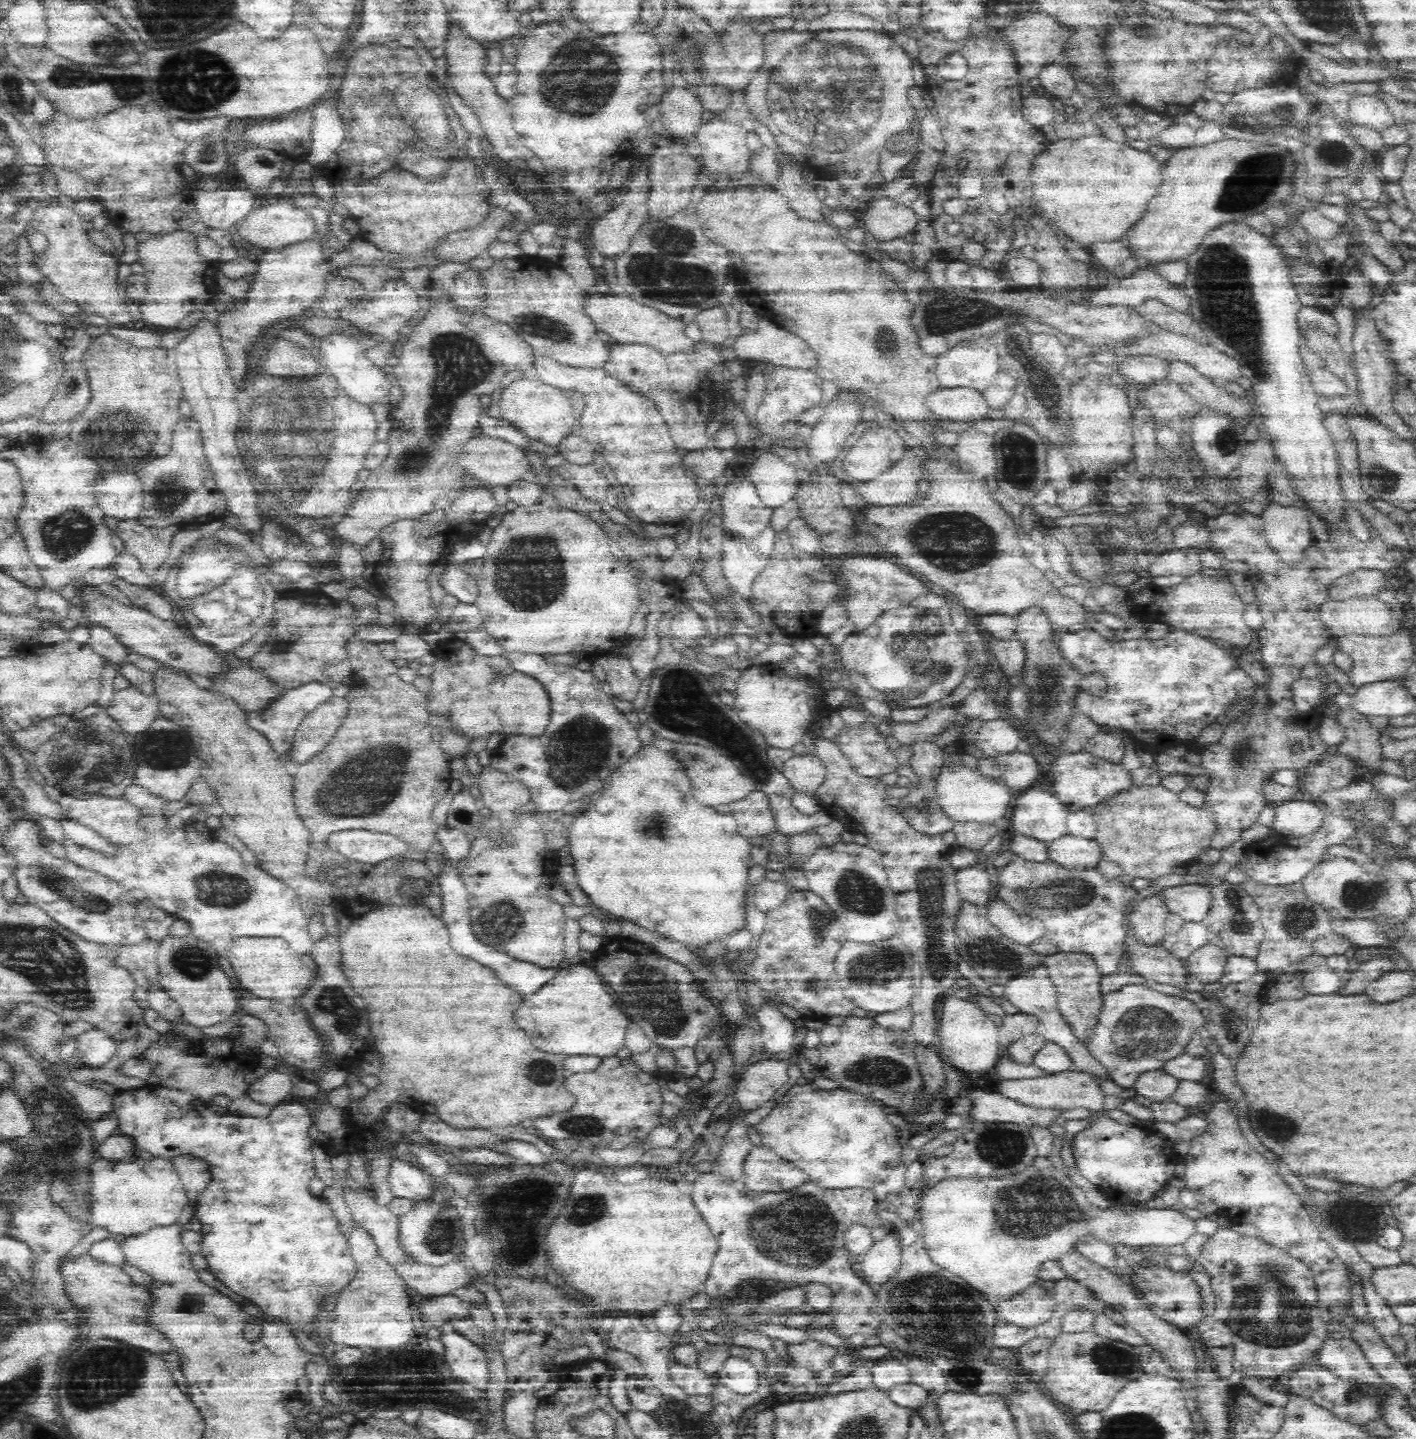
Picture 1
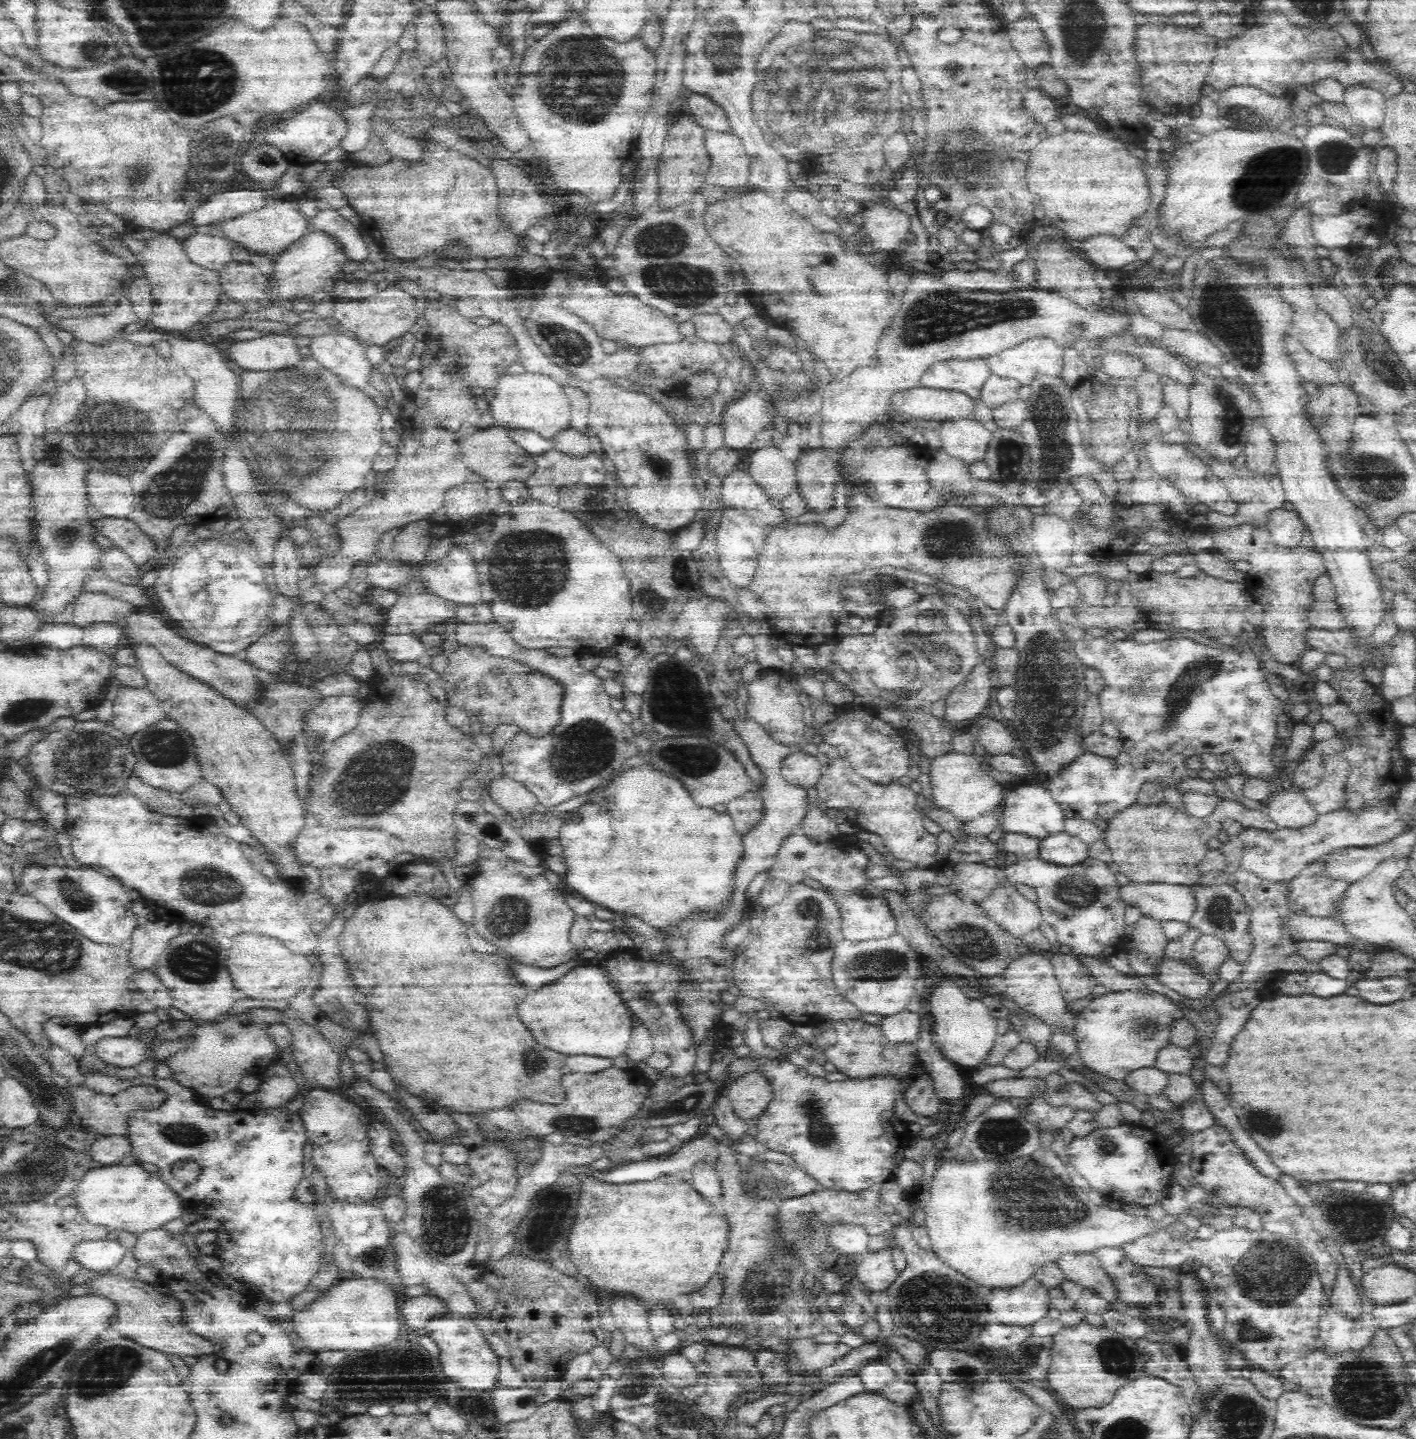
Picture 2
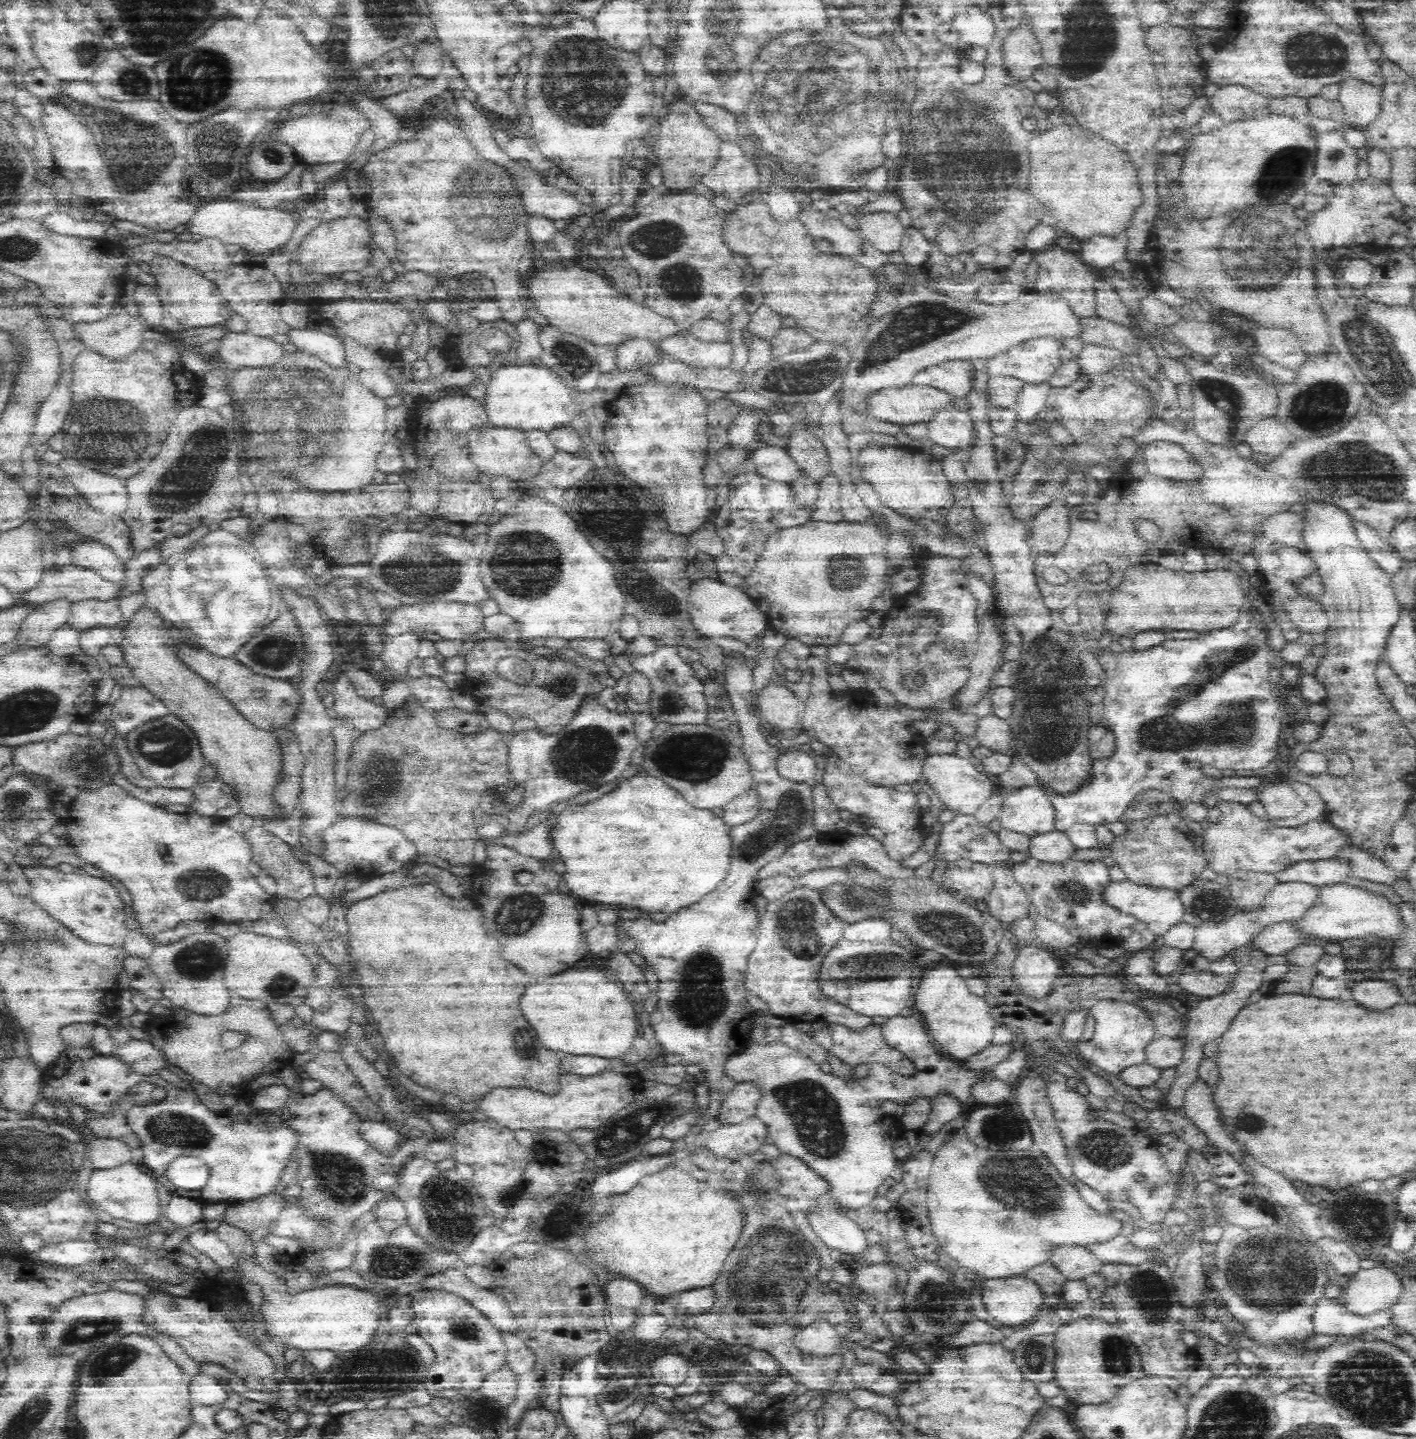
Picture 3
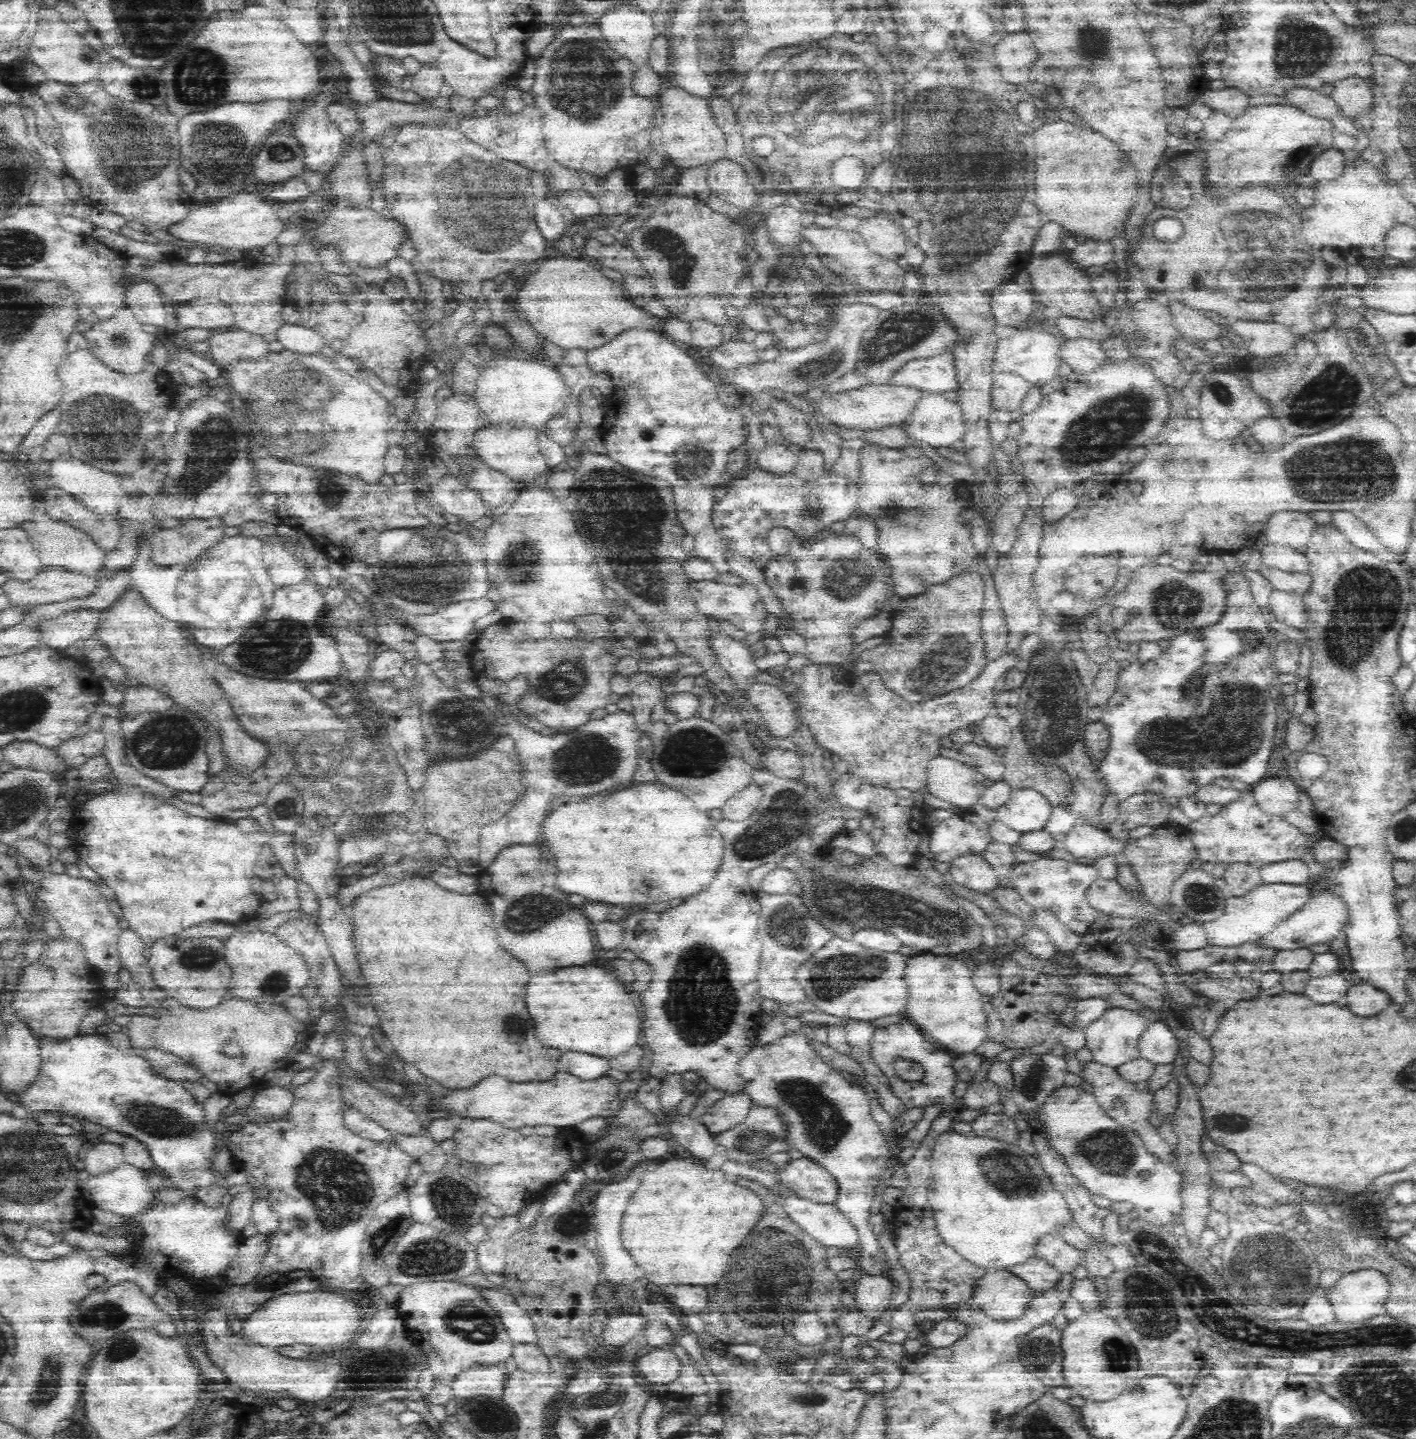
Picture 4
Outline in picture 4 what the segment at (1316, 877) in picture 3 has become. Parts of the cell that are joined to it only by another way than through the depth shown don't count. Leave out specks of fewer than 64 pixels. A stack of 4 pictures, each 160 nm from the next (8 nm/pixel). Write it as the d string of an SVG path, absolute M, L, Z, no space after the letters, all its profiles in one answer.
M1301 859L1273 862L1259 868L1263 883L1270 885L1306 885L1310 882L1311 872Z

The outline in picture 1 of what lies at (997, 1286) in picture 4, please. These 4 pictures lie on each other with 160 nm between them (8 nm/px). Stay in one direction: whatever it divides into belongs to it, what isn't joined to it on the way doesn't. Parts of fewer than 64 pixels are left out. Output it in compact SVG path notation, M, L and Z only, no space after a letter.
M1034 1283L1009 1299L998 1301L994 1310L1005 1323L1034 1329L1054 1317L1055 1302L1051 1293Z

